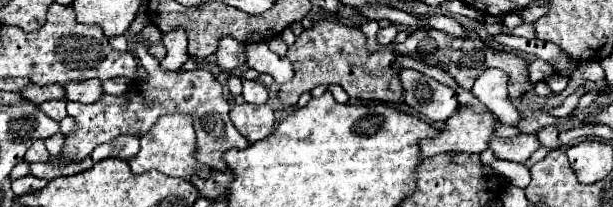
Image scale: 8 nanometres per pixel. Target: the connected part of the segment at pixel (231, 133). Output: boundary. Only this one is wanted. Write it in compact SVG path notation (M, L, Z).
M135 43L135 55L141 63L141 67L147 71L145 81L137 81L129 85L129 91L121 97L103 95L97 103L67 103L69 117L75 119L75 127L71 133L65 135L63 145L63 163L81 163L91 155L91 151L101 145L109 143L119 135L135 135L143 137L149 127L165 113L187 113L193 117L193 127L197 133L197 145L199 151L195 151L195 159L213 171L227 171L227 165L223 165L223 153L227 149L245 149L249 147L247 139L235 129L235 125L229 119L229 103L223 97L223 89L219 81L213 77L207 69L195 69L195 71L167 71L161 67L161 63L149 55L149 49L145 43Z

